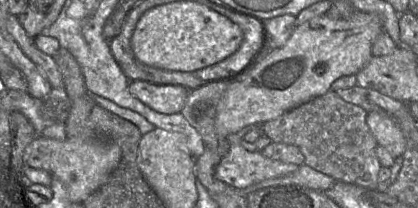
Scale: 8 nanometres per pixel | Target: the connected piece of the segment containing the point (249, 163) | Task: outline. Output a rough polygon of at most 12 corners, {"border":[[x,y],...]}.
{"border":[[248,125],[228,136],[229,152],[216,177],[244,190],[288,175],[300,165],[249,152],[244,136],[261,125]]}

